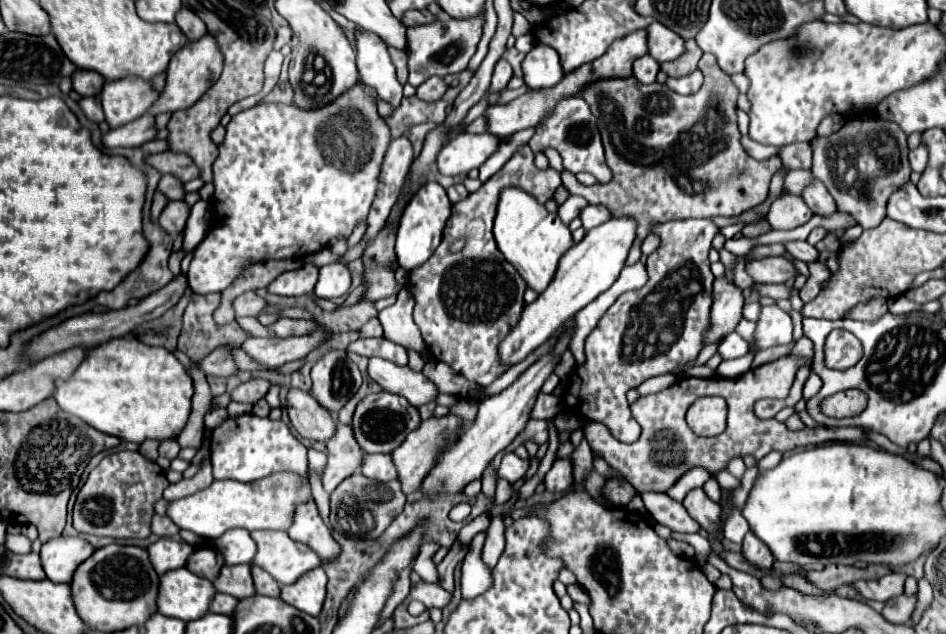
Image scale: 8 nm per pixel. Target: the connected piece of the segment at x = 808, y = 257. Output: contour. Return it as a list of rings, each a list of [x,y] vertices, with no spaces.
[[[792,241],[792,243],[786,243],[786,249],[788,249],[788,253],[794,257],[794,259],[800,259],[800,261],[804,261],[804,263],[814,263],[814,261],[818,261],[818,251],[816,251],[816,247],[812,247],[812,245],[808,245],[806,241]]]

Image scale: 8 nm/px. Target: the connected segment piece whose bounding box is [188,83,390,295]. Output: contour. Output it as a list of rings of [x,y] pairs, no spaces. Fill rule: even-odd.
[[[364,83],[354,85],[348,93],[340,95],[340,99],[336,99],[334,103],[322,107],[322,109],[314,109],[314,111],[302,111],[296,105],[280,105],[280,103],[260,103],[252,109],[246,109],[238,115],[234,115],[230,119],[230,123],[226,125],[226,139],[224,143],[218,147],[220,155],[214,163],[214,199],[212,199],[212,207],[216,213],[216,221],[212,225],[212,229],[208,231],[206,239],[200,243],[200,247],[194,253],[194,259],[190,263],[190,271],[188,271],[188,283],[190,289],[198,295],[208,295],[208,293],[220,293],[226,287],[232,285],[232,281],[240,275],[242,267],[250,265],[250,261],[258,263],[258,261],[268,261],[268,259],[302,259],[310,253],[318,253],[320,249],[324,249],[330,239],[338,237],[338,235],[350,235],[352,229],[356,227],[356,223],[360,219],[368,217],[370,205],[374,201],[376,195],[376,187],[378,187],[378,173],[380,173],[380,165],[386,153],[386,145],[390,143],[390,131],[386,121],[378,115],[376,111],[376,93],[374,89],[370,89]]]

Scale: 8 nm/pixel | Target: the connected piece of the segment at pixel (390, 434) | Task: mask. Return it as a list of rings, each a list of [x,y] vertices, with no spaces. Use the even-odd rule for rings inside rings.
[[[386,391],[378,393],[378,395],[380,395],[378,399],[372,399],[372,395],[368,395],[366,399],[362,399],[358,403],[354,421],[352,421],[352,429],[354,429],[356,441],[360,443],[360,447],[366,453],[392,453],[394,449],[398,449],[404,443],[408,433],[420,425],[420,413],[416,407],[412,407],[400,395],[392,395]]]

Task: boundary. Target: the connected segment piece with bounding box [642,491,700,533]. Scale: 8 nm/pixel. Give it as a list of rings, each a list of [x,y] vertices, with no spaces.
[[[648,491],[648,493],[642,493],[642,501],[656,523],[666,525],[672,531],[680,531],[680,533],[698,533],[700,531],[700,525],[688,515],[688,511],[682,507],[682,503],[670,499],[670,495]]]

